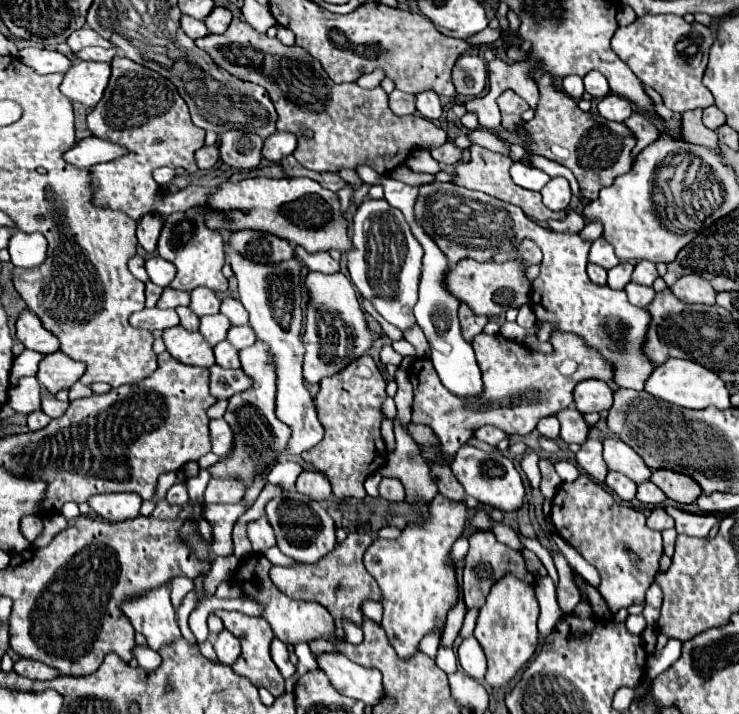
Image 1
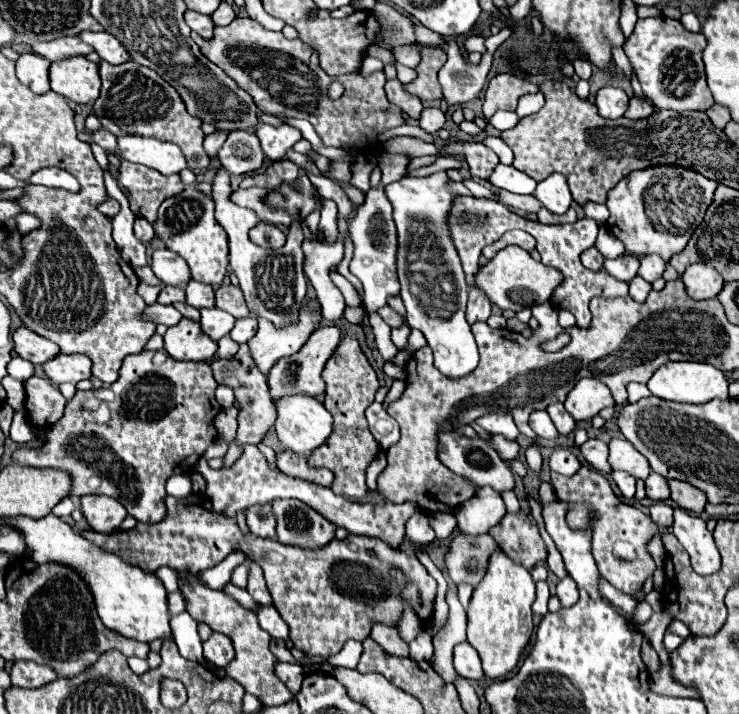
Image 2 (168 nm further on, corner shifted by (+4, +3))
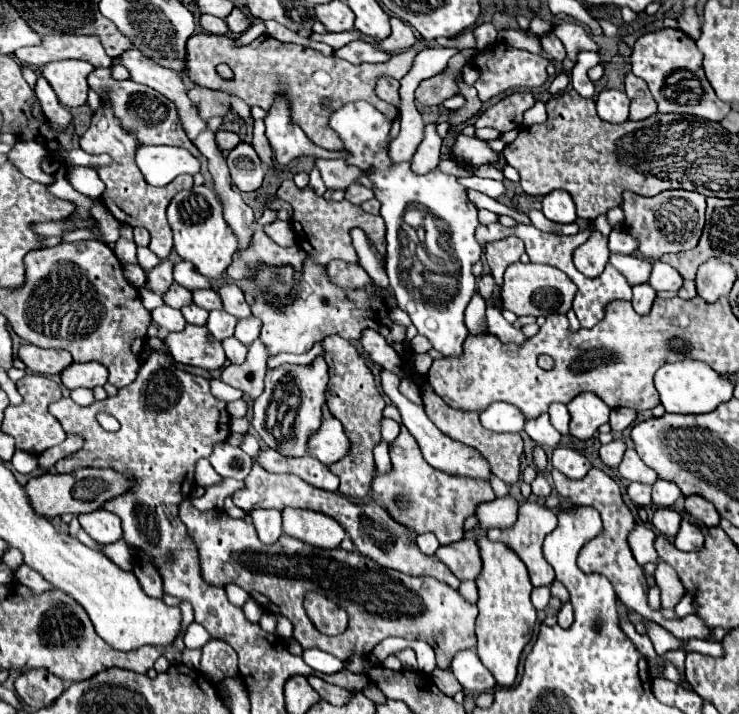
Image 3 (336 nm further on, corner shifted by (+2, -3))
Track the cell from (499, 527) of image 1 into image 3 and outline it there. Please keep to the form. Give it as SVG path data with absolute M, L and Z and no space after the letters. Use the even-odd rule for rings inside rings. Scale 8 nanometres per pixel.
M523 502L519 506L519 518L511 528L489 528L487 536L491 540L499 540L499 542L505 542L507 546L511 546L515 550L515 554L525 562L529 576L531 576L531 584L535 588L539 588L539 586L551 586L551 582L555 580L555 574L553 574L551 566L543 560L543 552L541 552L543 538L551 530L555 530L555 526L557 526L557 516L555 516L553 510L549 510L549 508L545 508L543 504L537 504L537 502Z

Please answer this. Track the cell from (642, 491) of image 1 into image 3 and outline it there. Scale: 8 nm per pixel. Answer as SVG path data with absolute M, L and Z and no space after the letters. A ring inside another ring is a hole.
M657 480L657 482L653 484L653 502L655 502L657 506L669 508L669 506L673 506L679 498L681 498L681 490L679 490L673 482Z

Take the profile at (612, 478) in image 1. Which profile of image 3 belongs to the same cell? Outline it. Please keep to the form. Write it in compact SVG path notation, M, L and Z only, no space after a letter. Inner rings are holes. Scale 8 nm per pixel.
M631 482L627 488L629 498L637 504L637 506L651 506L651 486L649 484L639 484L639 482Z

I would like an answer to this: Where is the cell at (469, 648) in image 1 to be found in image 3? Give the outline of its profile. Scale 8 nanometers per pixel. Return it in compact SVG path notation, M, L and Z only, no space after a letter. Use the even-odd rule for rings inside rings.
M459 650L451 662L451 672L465 690L485 692L497 686L493 674L481 664L475 650Z

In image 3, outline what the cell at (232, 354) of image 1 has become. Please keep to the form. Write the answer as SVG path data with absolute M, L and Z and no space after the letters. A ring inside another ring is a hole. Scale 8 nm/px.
M225 338L223 340L223 348L225 348L225 354L229 358L231 364L241 364L245 360L245 354L247 354L247 346L243 346L237 338Z

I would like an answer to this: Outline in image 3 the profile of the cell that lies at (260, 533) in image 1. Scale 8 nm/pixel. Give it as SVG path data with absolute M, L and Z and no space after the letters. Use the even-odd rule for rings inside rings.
M255 508L255 510L251 510L251 520L255 524L255 530L257 530L259 540L265 542L265 544L277 542L279 536L283 534L283 528L281 528L281 512L279 510Z

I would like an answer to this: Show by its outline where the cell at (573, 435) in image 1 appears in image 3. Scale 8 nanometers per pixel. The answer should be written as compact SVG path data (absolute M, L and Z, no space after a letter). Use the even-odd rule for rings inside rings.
M551 404L549 406L549 416L551 416L551 424L563 434L569 434L569 412L565 404Z

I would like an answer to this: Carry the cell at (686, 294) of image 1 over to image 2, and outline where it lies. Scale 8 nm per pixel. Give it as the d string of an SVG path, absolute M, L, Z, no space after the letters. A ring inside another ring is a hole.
M693 264L685 270L683 274L683 284L685 284L685 292L693 298L693 300L707 300L707 298L715 298L721 288L723 288L723 278L719 272L715 272L715 268L705 266L705 264Z

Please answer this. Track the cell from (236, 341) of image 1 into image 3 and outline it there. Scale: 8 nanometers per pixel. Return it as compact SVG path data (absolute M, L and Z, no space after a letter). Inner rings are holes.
M251 316L251 318L243 318L237 322L235 338L239 342L243 342L245 346L249 346L255 338L259 338L259 332L261 332L261 322L259 322L259 318Z

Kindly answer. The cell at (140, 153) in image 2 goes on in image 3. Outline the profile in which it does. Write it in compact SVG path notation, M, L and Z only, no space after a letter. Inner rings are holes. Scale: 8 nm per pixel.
M141 146L137 166L151 186L167 186L179 174L197 174L199 158L181 146Z

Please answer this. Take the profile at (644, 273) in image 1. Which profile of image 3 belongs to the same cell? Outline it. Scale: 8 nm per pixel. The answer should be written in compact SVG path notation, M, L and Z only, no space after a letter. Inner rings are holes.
M655 260L655 262L653 262L653 272L651 272L649 284L651 284L657 292L661 292L661 290L673 290L673 292L677 292L677 290L683 286L683 278L681 278L681 274L679 274L675 268L671 268L669 264L663 264L663 262Z

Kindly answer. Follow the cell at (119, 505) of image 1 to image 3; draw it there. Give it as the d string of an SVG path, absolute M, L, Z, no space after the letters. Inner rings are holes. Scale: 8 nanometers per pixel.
M103 508L91 514L81 514L79 522L81 522L81 528L99 544L113 544L123 534L119 518Z

